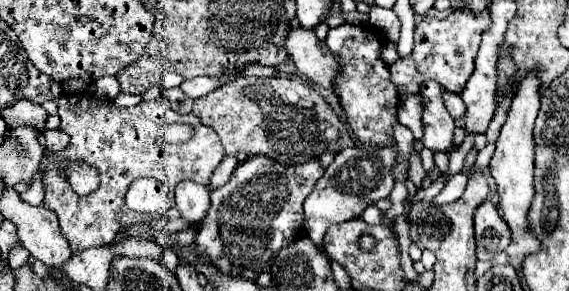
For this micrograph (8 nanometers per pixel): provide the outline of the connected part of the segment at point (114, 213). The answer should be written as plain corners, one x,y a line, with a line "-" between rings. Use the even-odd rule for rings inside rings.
62,93
56,101
58,105
58,117
60,117
60,129
70,135
70,145
64,149
64,153
50,153
48,155
48,173
44,177
44,205
48,209
54,209
60,219
60,231
68,239
72,253
108,245
114,241
114,235
122,231
122,227
128,227
132,223
157,220
163,217
170,208
175,206
175,188
178,181
192,179
200,185
210,183
212,171
220,165
224,159
224,149
220,145
220,137
214,129
200,123
200,119
192,113
178,115
168,105
166,95
160,95
156,101
142,101
136,107
122,109
110,99
100,99
96,95
88,93
-
170,123
188,123
192,125
194,133
188,139
188,143
168,143
162,139
162,127
-
70,161
82,161
90,167
98,169
100,185
94,193
78,197
66,175
64,165
-
138,177
154,177
162,181
168,187
168,197
164,201
162,211
158,213
144,213
144,211
132,211
124,203
124,195
128,191
128,185

